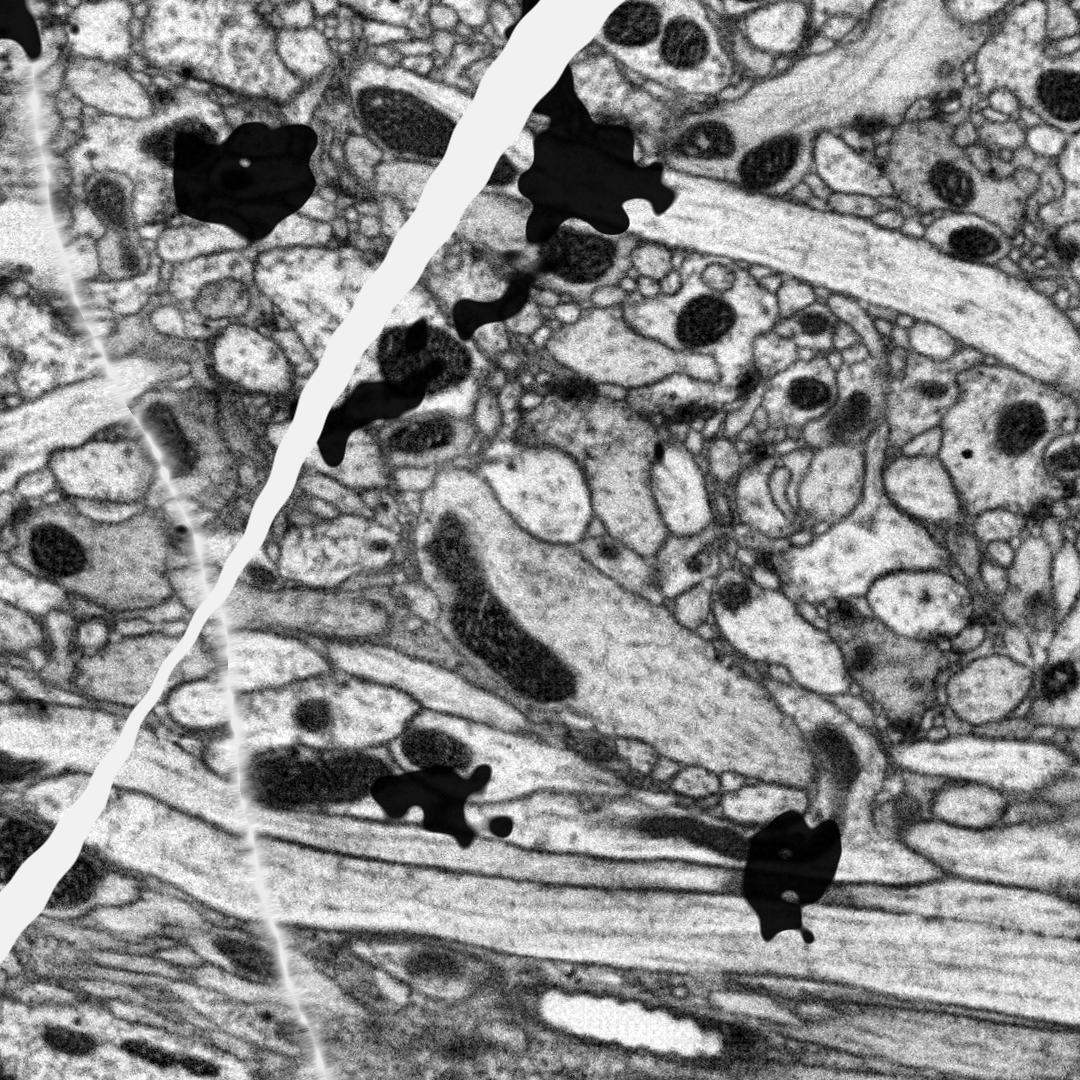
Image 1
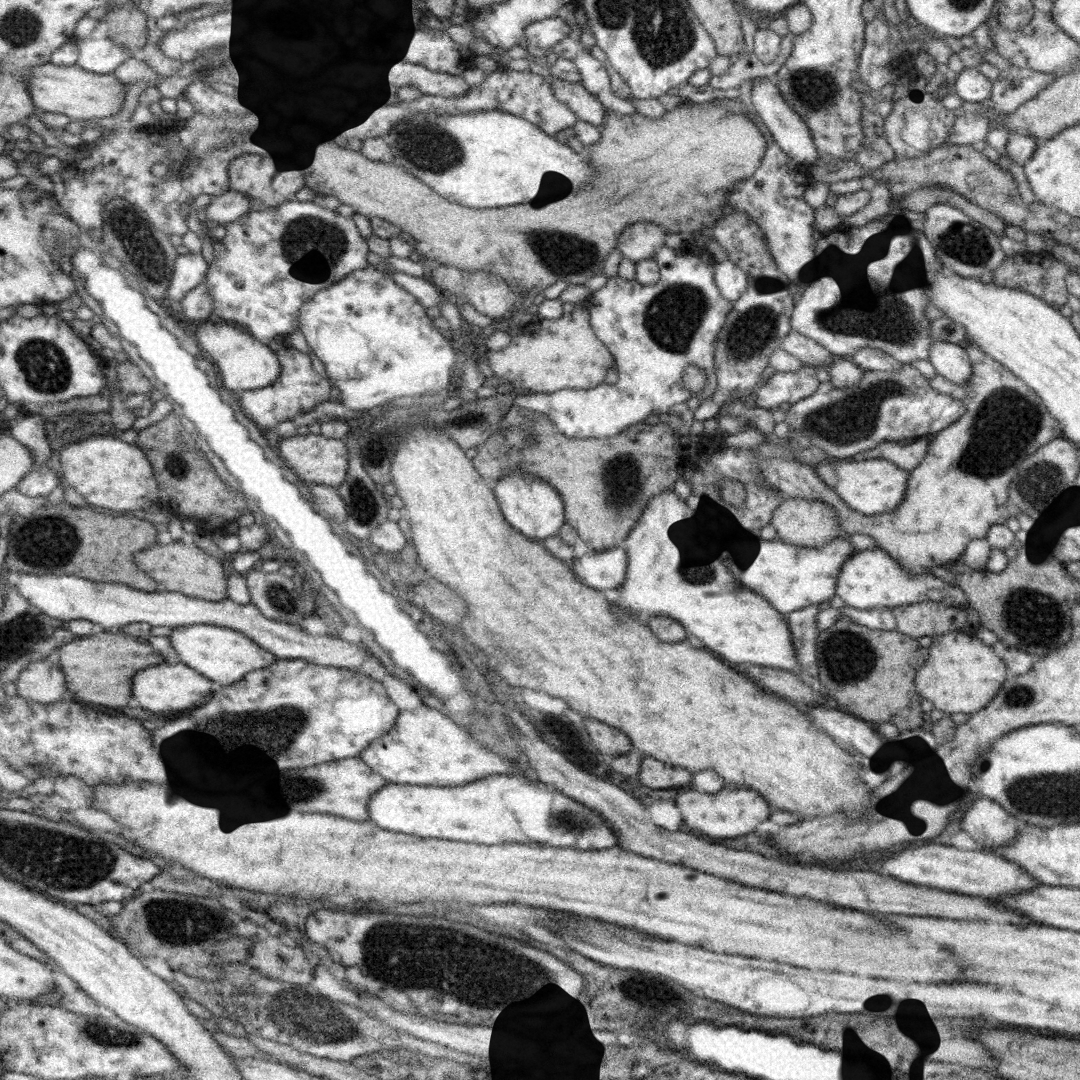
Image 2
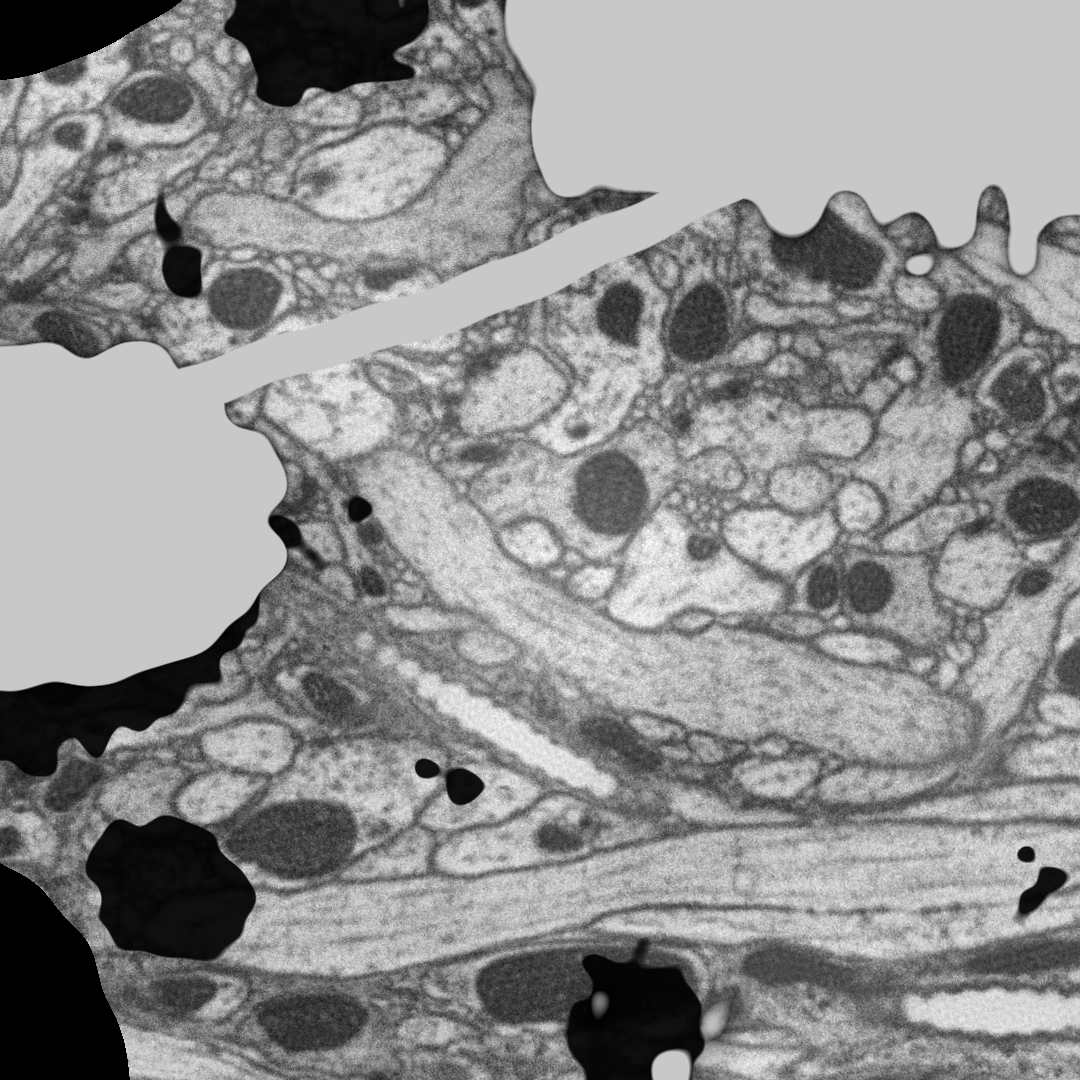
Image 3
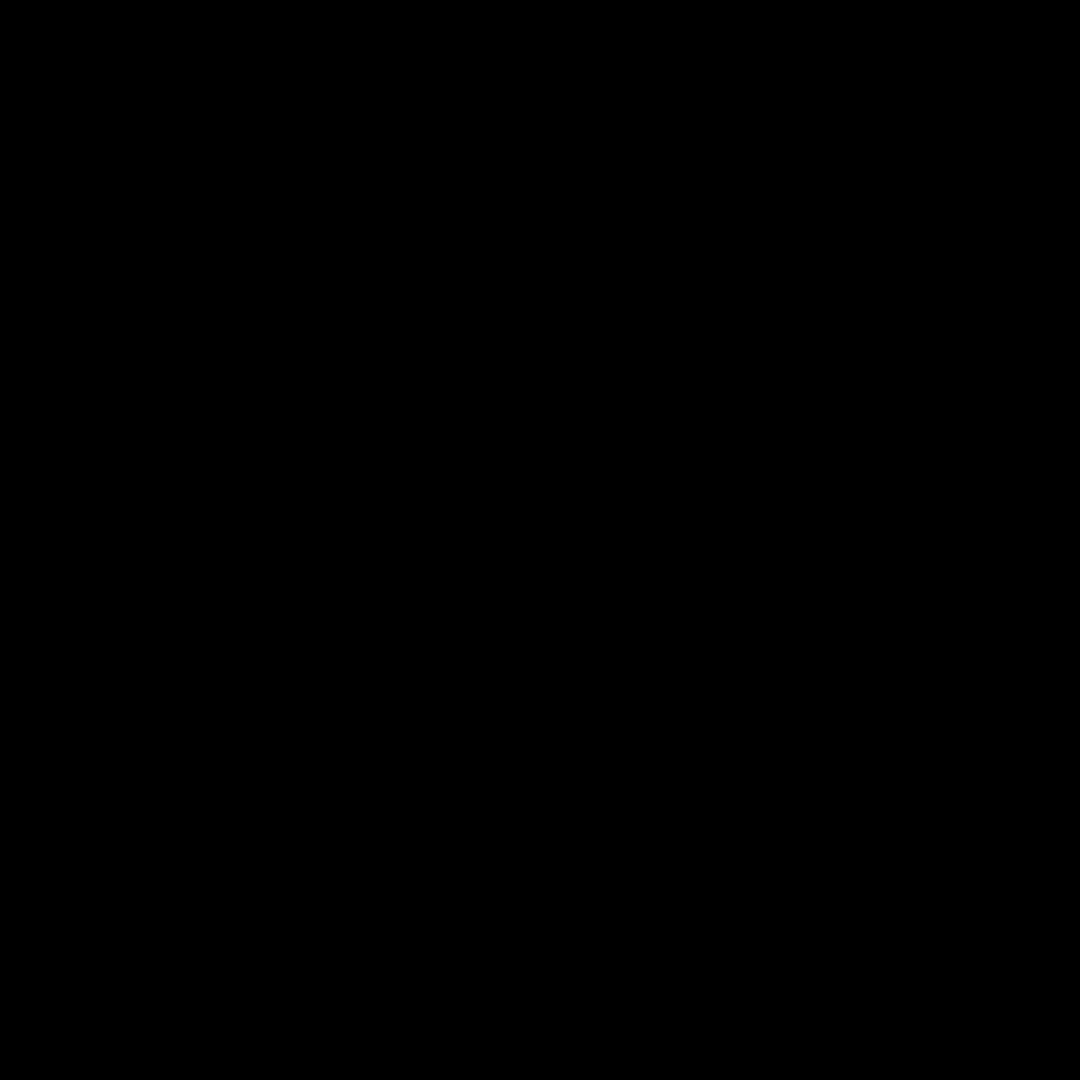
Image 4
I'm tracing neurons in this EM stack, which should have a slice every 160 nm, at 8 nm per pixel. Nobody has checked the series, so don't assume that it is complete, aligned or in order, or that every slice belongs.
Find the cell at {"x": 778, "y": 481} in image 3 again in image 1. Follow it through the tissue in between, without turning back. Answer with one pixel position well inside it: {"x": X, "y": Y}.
{"x": 834, "y": 485}

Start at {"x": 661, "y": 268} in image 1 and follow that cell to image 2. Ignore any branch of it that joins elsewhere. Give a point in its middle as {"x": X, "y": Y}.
{"x": 638, "y": 242}

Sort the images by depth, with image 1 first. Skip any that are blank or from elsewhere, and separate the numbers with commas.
1, 2, 3

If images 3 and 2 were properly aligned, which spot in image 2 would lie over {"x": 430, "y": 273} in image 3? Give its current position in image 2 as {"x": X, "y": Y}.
{"x": 505, "y": 277}

